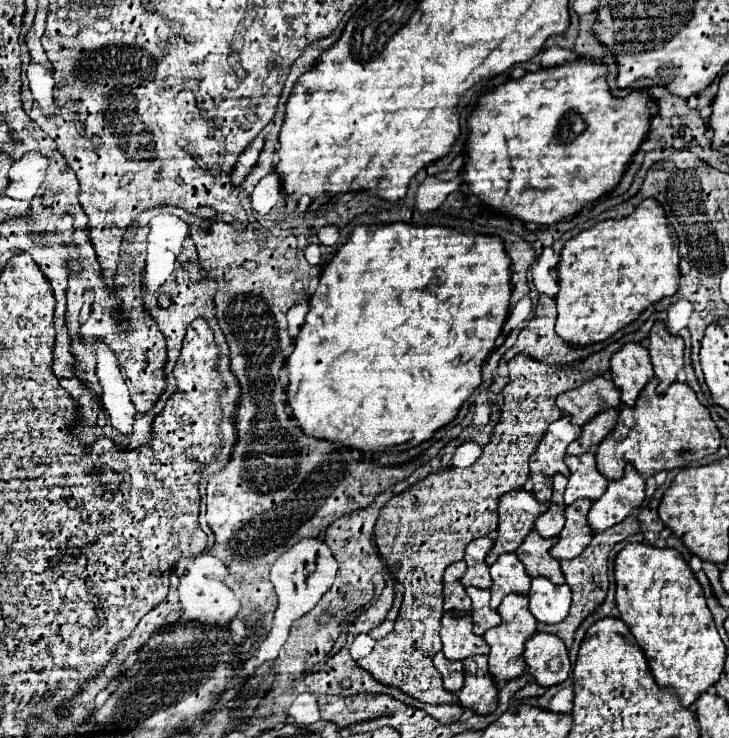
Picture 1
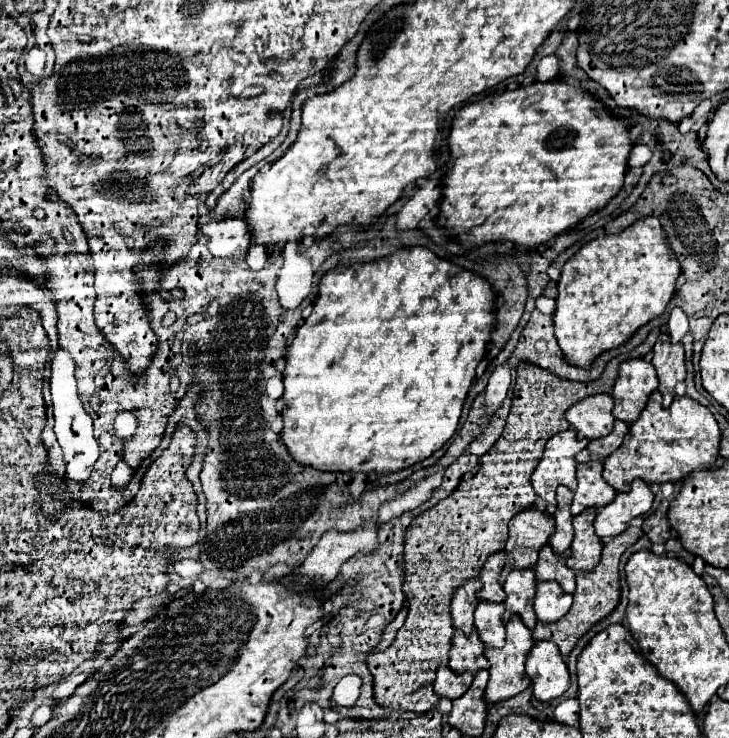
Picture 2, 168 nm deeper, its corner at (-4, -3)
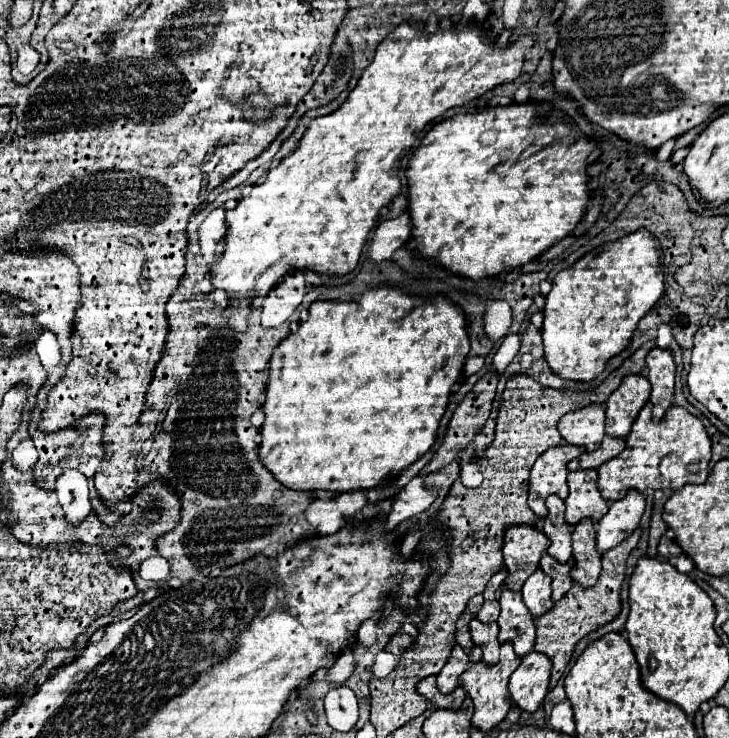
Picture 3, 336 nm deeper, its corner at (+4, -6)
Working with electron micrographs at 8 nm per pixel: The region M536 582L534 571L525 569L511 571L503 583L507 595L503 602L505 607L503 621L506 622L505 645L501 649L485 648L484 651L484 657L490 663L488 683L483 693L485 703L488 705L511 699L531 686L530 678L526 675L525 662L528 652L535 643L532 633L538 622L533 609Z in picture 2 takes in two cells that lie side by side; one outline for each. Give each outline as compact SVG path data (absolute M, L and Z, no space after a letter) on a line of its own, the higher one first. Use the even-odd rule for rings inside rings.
M515 570L509 573L503 583L503 589L507 595L503 602L505 607L504 622L507 623L509 619L517 616L522 619L526 627L534 630L538 622L533 609L536 582L533 570Z
M515 616L509 619L505 624L506 640L505 645L501 649L485 648L484 657L488 659L490 667L488 669L488 683L484 688L484 700L488 705L499 703L501 701L511 699L522 693L528 686L531 686L530 678L526 675L525 662L528 652L534 646L534 638L532 638L533 630L524 625L522 619Z

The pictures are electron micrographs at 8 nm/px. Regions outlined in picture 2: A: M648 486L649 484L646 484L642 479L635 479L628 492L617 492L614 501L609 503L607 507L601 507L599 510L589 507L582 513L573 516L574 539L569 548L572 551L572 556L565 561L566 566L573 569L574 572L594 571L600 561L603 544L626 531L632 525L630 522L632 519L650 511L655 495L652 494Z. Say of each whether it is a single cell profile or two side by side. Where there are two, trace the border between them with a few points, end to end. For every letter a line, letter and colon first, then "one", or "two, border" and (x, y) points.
A: two, border (598, 510), (593, 527), (597, 536), (604, 542)

